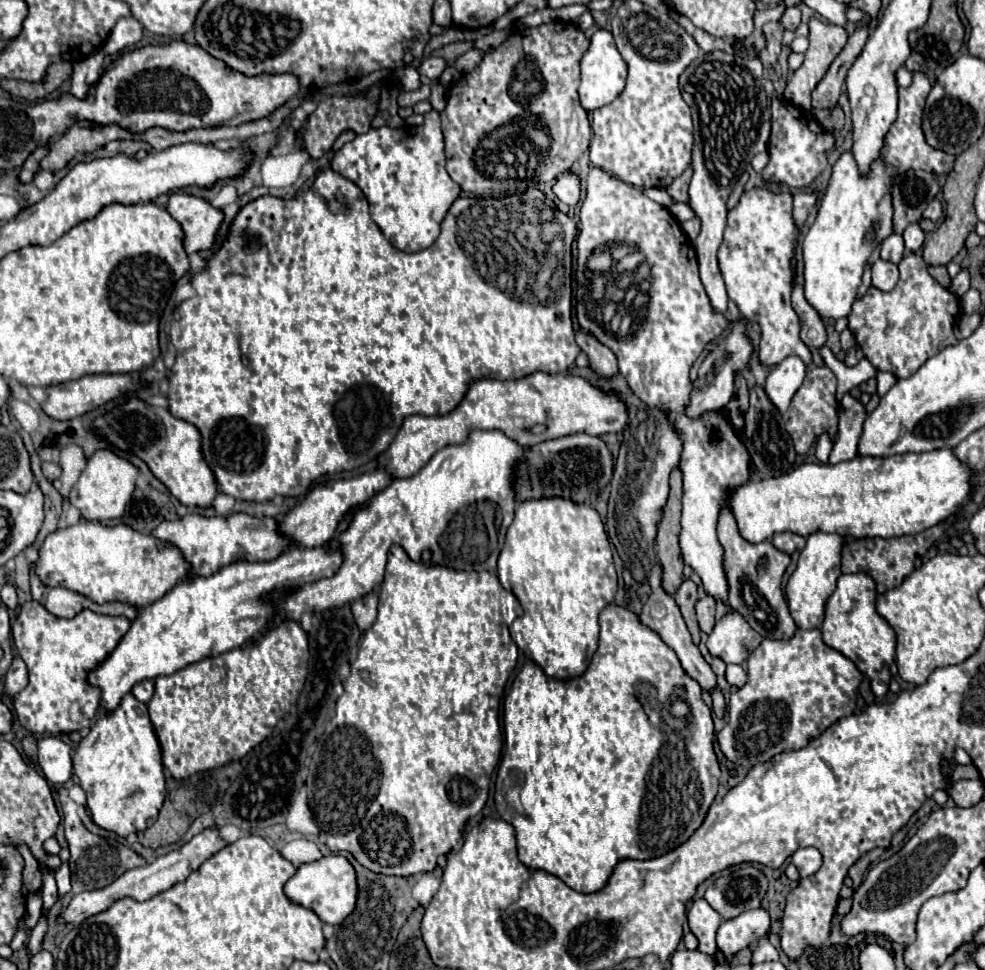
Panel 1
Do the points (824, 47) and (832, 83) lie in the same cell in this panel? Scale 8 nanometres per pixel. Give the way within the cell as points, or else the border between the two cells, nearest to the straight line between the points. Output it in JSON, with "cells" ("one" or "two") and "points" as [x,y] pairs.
{"cells":"two","points":[[816,88],[818,83],[824,78],[826,71],[830,68],[832,61],[846,46],[850,33]]}

